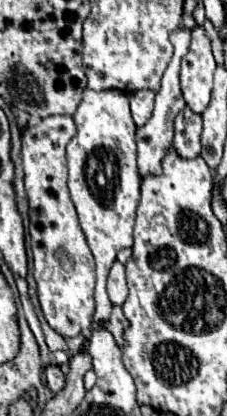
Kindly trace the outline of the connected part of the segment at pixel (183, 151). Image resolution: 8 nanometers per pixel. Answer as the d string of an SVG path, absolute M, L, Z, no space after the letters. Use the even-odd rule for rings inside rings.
M186 107L178 113L174 123L174 143L172 147L180 157L192 159L200 155L200 133L202 133L202 117Z

